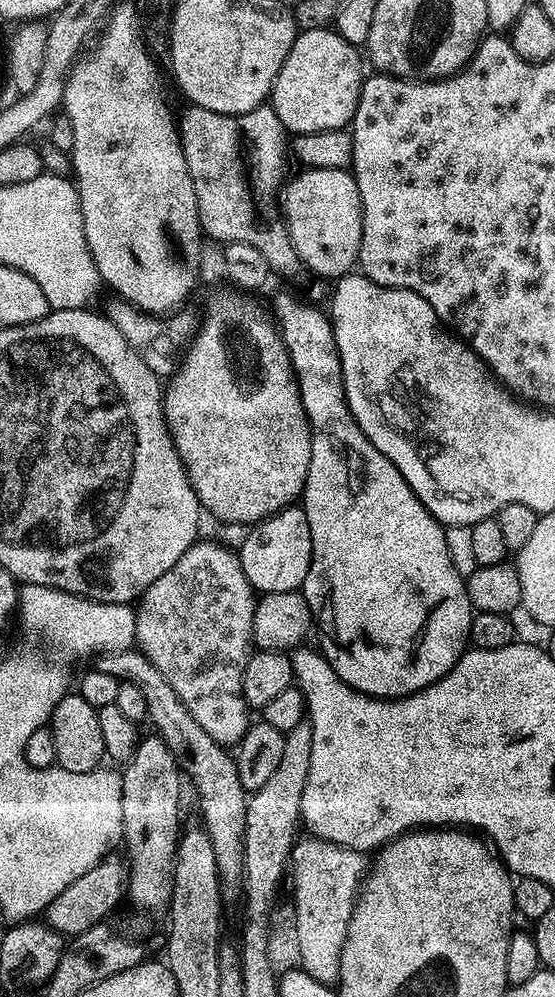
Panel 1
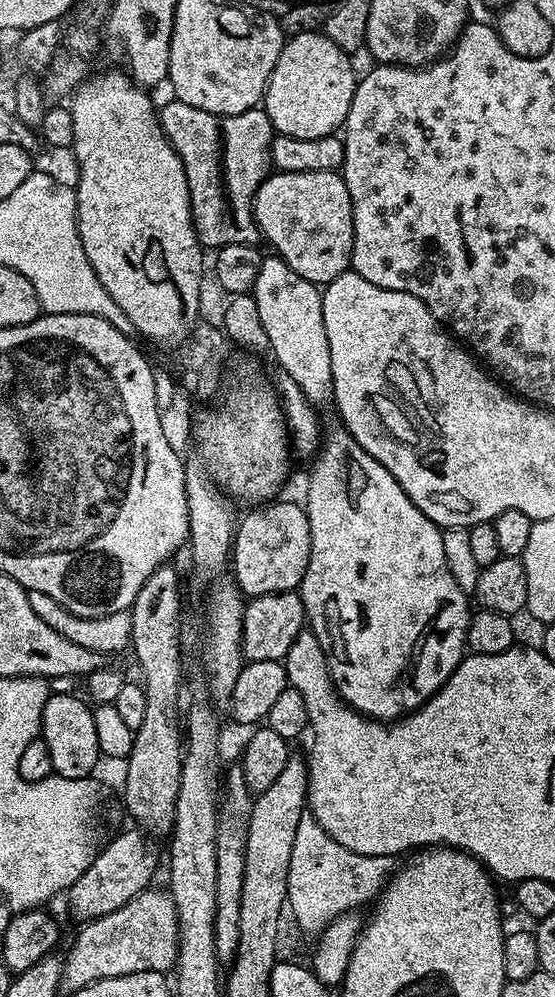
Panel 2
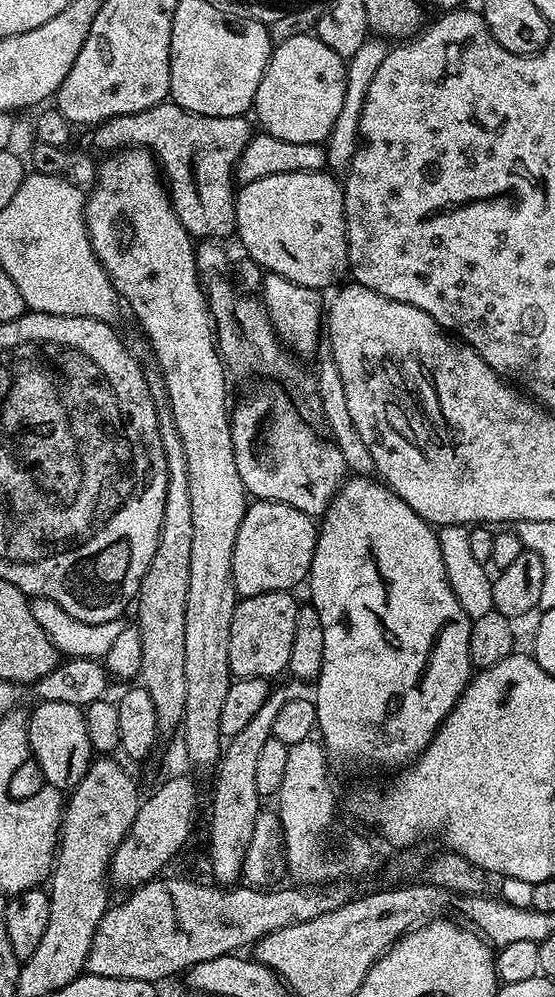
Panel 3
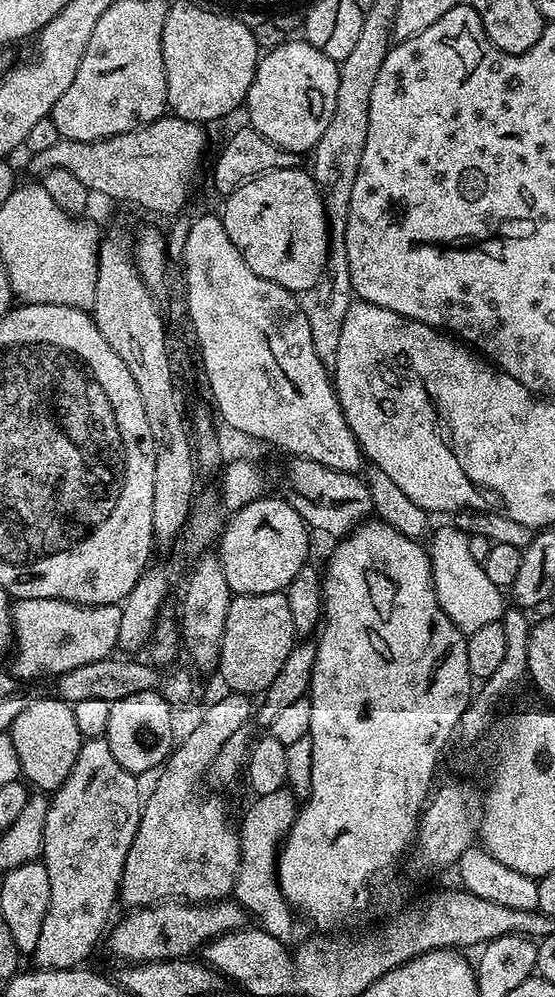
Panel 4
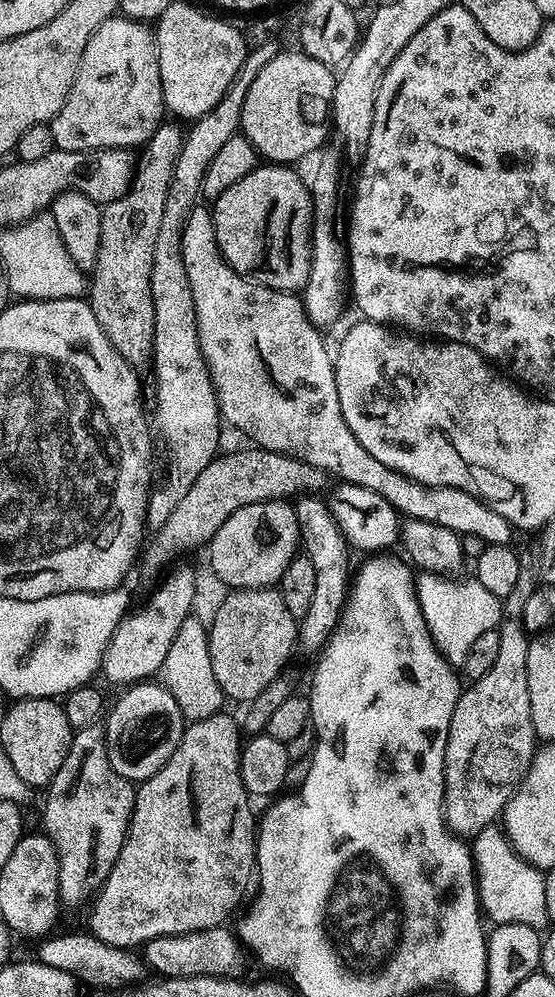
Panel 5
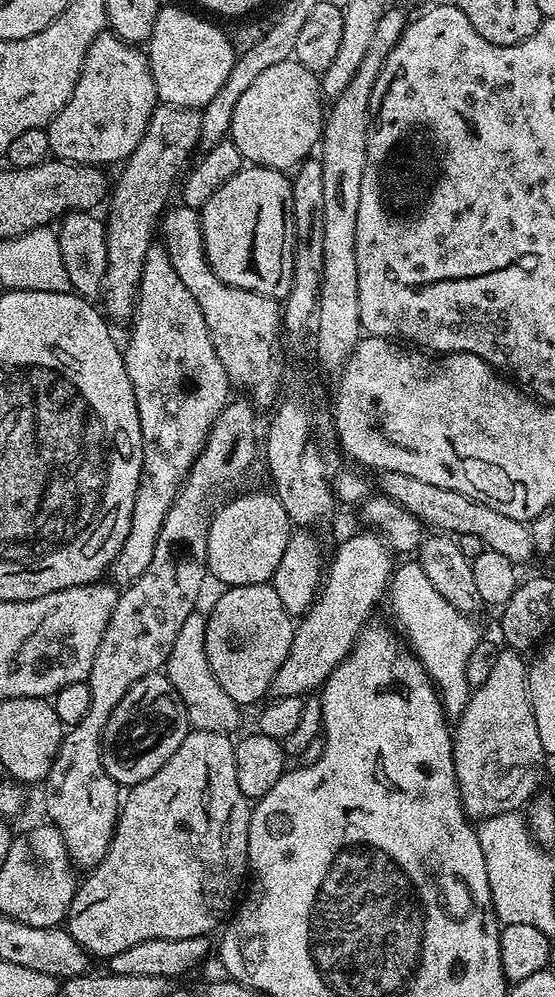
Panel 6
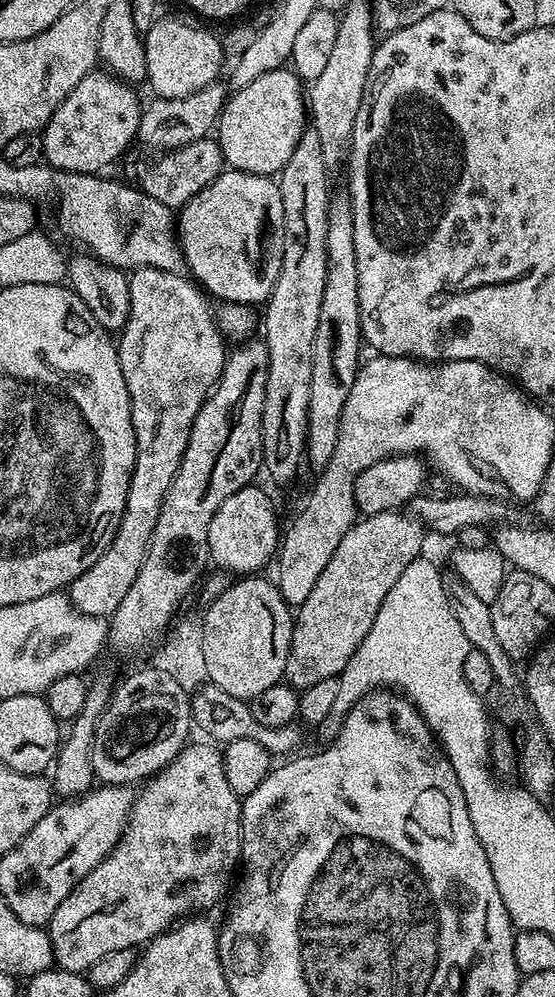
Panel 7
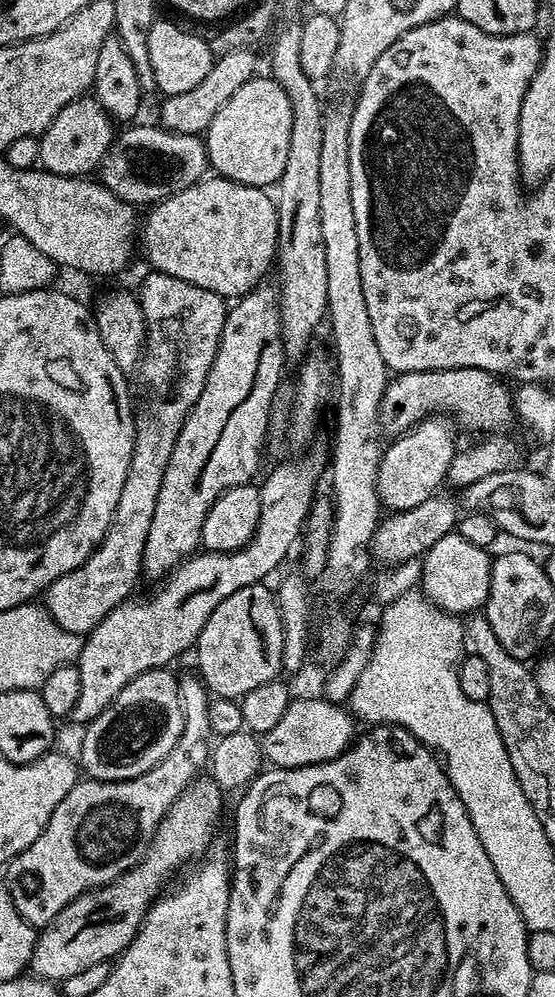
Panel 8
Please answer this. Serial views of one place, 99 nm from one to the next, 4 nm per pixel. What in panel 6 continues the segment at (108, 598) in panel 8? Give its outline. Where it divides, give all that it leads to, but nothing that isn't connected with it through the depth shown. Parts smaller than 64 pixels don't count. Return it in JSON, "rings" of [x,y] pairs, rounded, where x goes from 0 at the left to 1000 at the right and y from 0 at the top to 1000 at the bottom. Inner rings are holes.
{"rings":[[[277,243],[270,251],[263,251],[263,263],[256,267],[252,286],[245,292],[245,314],[238,317],[234,328],[238,334],[231,337],[231,346],[225,344],[220,352],[256,431],[256,475],[249,483],[249,495],[241,499],[234,536],[227,536],[227,544],[220,544],[220,552],[205,560],[198,571],[200,585],[209,588],[240,586],[250,578],[263,576],[263,568],[270,568],[277,560],[277,548],[285,548],[292,524],[299,524],[299,516],[306,516],[306,508],[314,508],[314,499],[324,494],[339,472],[366,451],[393,415],[414,400],[411,377],[400,363],[393,363],[386,343],[378,343],[378,331],[371,331],[364,307],[350,303],[350,295],[335,291],[328,279],[321,279],[314,267],[306,267],[306,259],[294,244]]]}

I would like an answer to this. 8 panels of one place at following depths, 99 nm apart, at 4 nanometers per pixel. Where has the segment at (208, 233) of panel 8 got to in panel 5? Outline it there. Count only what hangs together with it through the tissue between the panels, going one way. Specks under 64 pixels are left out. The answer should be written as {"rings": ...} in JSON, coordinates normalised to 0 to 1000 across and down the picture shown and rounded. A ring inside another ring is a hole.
{"rings":[[[492,163],[463,166],[378,209],[389,242],[409,265],[463,285],[528,295],[551,287],[562,262],[562,194],[533,171]]]}

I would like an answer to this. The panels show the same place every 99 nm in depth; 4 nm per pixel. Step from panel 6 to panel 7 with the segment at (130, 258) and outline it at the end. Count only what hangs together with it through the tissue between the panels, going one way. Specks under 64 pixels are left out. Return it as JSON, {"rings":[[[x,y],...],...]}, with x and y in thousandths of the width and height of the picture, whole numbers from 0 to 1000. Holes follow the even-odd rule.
{"rings":[[[391,82],[364,86],[364,90],[350,90],[350,94],[335,94],[335,98],[274,98],[268,104],[265,101],[258,105],[252,113],[250,143],[268,144],[274,148],[295,148],[288,150],[308,150],[369,139],[380,133],[375,131],[391,127],[413,95],[413,89]]]}

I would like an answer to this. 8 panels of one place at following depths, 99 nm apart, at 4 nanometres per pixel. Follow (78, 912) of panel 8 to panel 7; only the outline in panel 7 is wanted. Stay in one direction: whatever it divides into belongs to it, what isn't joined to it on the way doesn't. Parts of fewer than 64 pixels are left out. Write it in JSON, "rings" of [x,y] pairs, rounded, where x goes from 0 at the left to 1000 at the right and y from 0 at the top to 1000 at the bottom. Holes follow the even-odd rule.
{"rings":[[[346,744],[326,750],[319,758],[299,769],[288,771],[258,787],[261,790],[247,795],[231,826],[223,829],[220,841],[209,846],[205,853],[184,865],[177,865],[177,869],[169,869],[169,873],[162,873],[162,877],[155,877],[155,881],[148,881],[148,885],[141,885],[141,889],[133,889],[133,893],[126,893],[126,897],[112,905],[112,909],[105,909],[105,913],[97,913],[97,917],[83,928],[83,934],[94,946],[94,961],[101,971],[151,977],[157,976],[162,969],[169,969],[169,965],[177,965],[177,961],[186,961],[189,957],[205,957],[205,953],[227,953],[229,951],[250,952],[279,939],[301,935],[319,925],[344,920],[348,917],[366,916],[360,915],[366,911],[386,910],[402,901],[411,886],[416,883],[420,886],[429,875],[429,868],[434,866],[432,812],[436,802],[434,799],[422,796],[422,792],[414,792],[414,784],[407,784],[402,753],[387,745],[366,745]]]}

